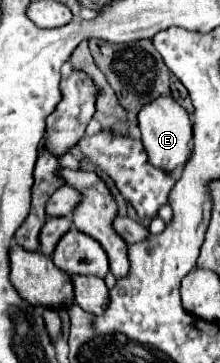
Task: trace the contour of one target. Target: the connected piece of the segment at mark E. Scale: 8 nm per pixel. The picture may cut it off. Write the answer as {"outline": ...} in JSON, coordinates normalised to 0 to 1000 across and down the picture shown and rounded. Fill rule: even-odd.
{"outline":[[[736,262],[682,278],[682,289],[655,289],[627,311],[627,350],[645,366],[645,394],[673,421],[673,444],[736,466],[736,471],[800,471],[818,455],[836,455],[864,433],[864,388],[873,388],[873,328],[782,267]]]}

